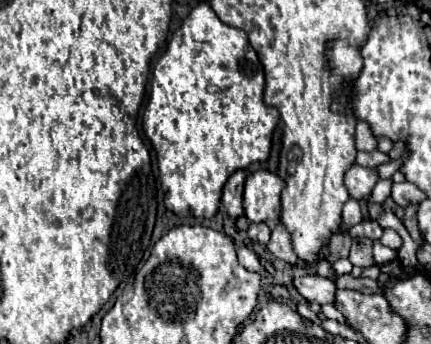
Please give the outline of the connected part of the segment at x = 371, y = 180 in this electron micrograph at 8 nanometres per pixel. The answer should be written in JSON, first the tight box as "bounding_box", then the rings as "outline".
{"bounding_box":[344,164,378,200],"outline":[[[354,164],[346,174],[344,174],[344,186],[348,188],[350,196],[354,200],[364,200],[370,196],[374,184],[378,182],[378,176],[372,168],[362,168]]]}

